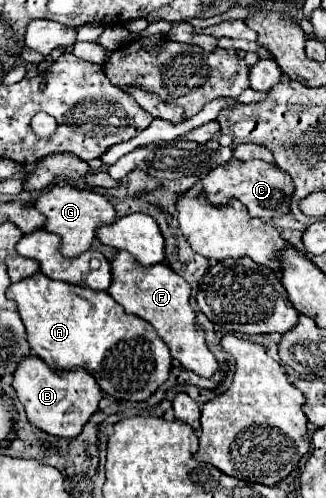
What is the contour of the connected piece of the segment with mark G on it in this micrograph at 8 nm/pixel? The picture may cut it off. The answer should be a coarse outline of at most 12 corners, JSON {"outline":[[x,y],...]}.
{"outline":[[54,184],[34,206],[62,238],[62,256],[86,252],[114,206],[92,190]]}

